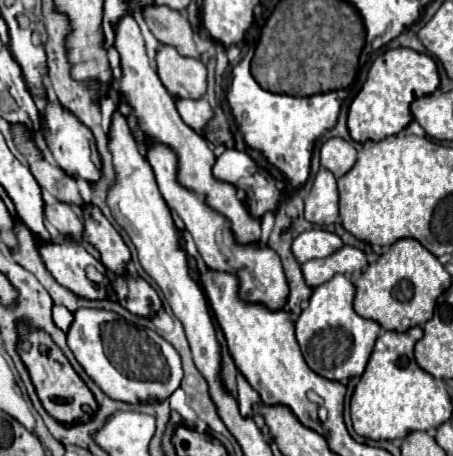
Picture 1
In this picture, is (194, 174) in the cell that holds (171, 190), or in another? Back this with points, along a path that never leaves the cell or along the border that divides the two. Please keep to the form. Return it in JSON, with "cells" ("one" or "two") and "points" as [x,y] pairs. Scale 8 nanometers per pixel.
{"cells":"two","points":[[178,162],[177,179],[179,183],[200,195]]}

